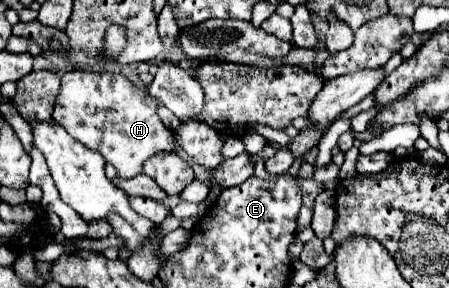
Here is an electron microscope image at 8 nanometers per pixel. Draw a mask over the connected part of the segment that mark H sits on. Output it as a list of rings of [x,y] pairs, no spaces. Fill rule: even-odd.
[[[73,69],[63,75],[61,83],[61,95],[57,97],[53,119],[59,121],[59,125],[63,125],[63,129],[67,129],[67,133],[71,133],[71,137],[75,137],[79,143],[93,151],[99,151],[105,163],[117,169],[117,175],[121,179],[131,179],[139,175],[143,163],[151,155],[161,151],[175,151],[175,139],[157,115],[159,101],[151,95],[145,95],[141,89],[133,87],[133,83],[121,73],[113,73],[111,69]]]

